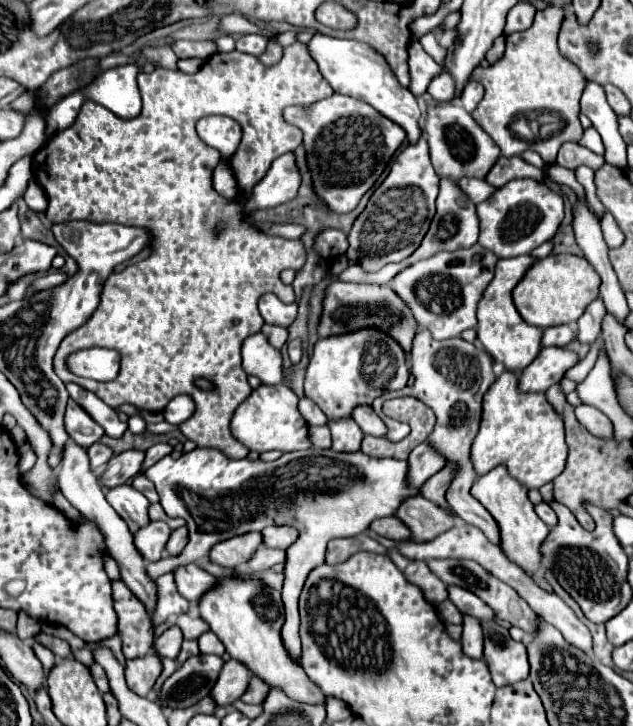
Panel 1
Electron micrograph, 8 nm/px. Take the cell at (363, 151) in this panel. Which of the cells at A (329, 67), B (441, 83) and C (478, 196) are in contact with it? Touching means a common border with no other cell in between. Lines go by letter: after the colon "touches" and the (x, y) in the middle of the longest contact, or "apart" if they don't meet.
A: touches (375, 110)
B: apart
C: apart

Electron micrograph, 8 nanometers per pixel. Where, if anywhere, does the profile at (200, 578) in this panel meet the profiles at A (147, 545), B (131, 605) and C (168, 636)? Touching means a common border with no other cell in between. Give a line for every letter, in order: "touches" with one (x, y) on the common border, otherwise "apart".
A: apart
B: apart
C: apart

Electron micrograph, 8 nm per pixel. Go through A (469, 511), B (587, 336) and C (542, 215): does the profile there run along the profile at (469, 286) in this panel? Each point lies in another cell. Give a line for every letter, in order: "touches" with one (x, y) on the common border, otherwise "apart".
A: touches (437, 339)
B: apart
C: touches (488, 249)

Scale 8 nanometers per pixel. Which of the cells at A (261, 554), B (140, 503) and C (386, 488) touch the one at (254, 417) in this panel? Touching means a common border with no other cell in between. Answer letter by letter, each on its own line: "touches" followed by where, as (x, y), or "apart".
A: apart
B: apart
C: touches (297, 450)

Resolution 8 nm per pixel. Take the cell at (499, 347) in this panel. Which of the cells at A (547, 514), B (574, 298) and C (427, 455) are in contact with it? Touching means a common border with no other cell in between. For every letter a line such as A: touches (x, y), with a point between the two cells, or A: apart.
A: apart
B: touches (515, 305)
C: apart

